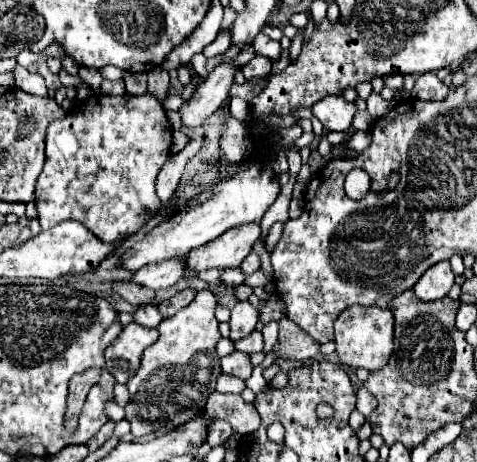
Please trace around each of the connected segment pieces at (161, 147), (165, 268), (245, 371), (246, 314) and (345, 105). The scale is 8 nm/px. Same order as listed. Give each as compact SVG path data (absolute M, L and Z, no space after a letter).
M89 96L75 104L63 120L51 122L45 136L45 163L35 184L35 204L41 230L49 230L59 222L77 220L87 226L99 240L107 244L123 244L149 222L151 212L163 208L155 194L155 180L171 156L171 126L157 98L143 96Z
M167 260L163 264L149 264L147 268L137 270L135 276L129 278L129 282L151 290L161 290L161 288L171 288L183 276L185 276L183 260Z
M233 352L225 358L221 358L221 372L229 376L237 376L241 380L247 380L253 372L249 356L243 356L243 352Z
M237 302L235 308L231 310L231 340L241 340L245 336L249 336L259 320L259 310L253 308L249 302Z
M327 96L319 100L313 108L313 116L331 132L345 132L355 116L355 104L347 102L341 96Z

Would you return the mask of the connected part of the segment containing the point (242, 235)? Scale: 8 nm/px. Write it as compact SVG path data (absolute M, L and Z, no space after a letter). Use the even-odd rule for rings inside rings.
M231 228L223 236L199 246L187 254L185 268L191 272L201 272L209 268L225 270L239 268L245 256L253 250L253 244L261 238L261 228Z

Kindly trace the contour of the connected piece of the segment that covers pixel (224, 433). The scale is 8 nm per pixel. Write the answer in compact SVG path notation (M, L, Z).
M219 420L219 422L209 426L209 438L207 438L207 442L211 446L223 446L231 434L233 434L233 428L225 420Z

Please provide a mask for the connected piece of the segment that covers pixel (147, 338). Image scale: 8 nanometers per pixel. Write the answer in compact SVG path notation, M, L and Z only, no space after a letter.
M127 324L123 332L107 346L105 350L105 362L107 370L113 374L113 378L119 384L125 384L139 368L141 354L147 346L151 346L157 340L157 330L149 330L137 324Z

